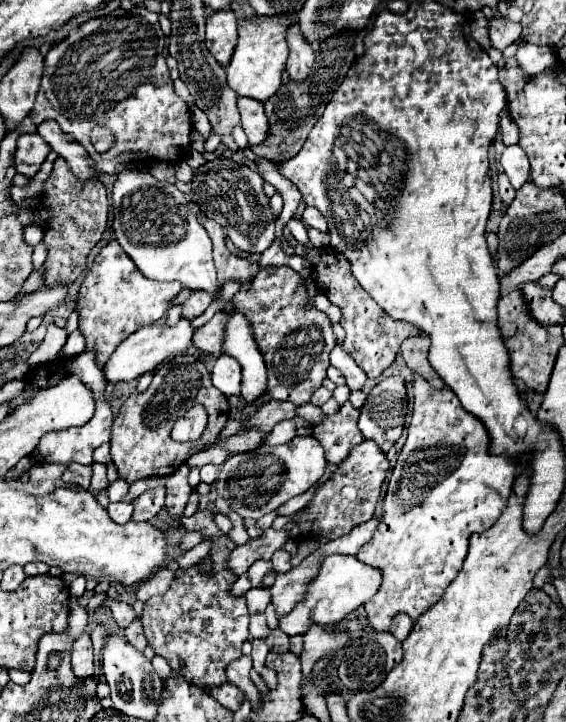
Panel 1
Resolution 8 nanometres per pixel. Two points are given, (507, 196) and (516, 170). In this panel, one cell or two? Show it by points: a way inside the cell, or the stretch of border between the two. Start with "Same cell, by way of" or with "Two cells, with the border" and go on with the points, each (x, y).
Two cells, with the border (503, 172), (507, 174), (508, 180), (511, 182), (512, 188), (514, 188), (515, 191)

